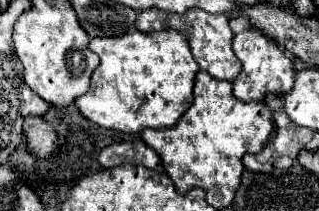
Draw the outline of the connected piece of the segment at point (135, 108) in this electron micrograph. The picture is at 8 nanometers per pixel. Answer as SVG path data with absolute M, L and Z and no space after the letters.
M134 31L122 37L96 37L90 41L90 49L100 57L100 65L92 73L88 93L78 97L76 105L92 123L122 133L164 129L174 127L192 105L194 75L200 67L184 35Z

